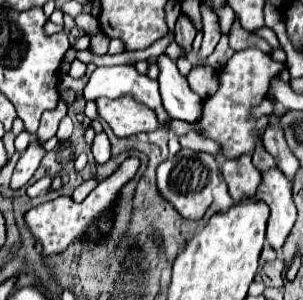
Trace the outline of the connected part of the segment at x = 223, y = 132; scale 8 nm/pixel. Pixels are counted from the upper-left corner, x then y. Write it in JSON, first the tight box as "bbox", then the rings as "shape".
{"bbox":[165,48,285,162],"shape":[[[245,48],[241,52],[235,52],[231,56],[231,60],[219,70],[219,90],[213,96],[203,100],[203,116],[201,116],[199,124],[187,124],[183,120],[169,120],[169,124],[165,124],[165,128],[169,132],[173,132],[175,136],[185,136],[189,132],[197,132],[203,138],[217,142],[221,148],[217,154],[219,162],[233,160],[247,152],[253,154],[257,142],[263,140],[263,132],[267,130],[273,114],[253,118],[251,110],[263,102],[263,98],[269,90],[271,76],[277,76],[283,68],[285,68],[285,64],[273,62],[269,58],[269,54],[265,54],[257,48]]]}

